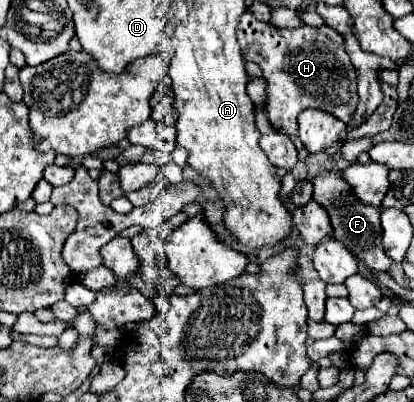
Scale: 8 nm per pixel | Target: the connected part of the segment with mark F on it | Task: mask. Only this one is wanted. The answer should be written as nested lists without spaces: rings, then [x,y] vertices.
[[[333,171],[317,173],[313,177],[313,201],[327,211],[333,225],[333,237],[339,243],[343,243],[367,267],[375,271],[389,271],[393,261],[385,253],[381,253],[381,225],[379,225],[377,207],[357,199],[349,183],[339,173],[333,173]]]

